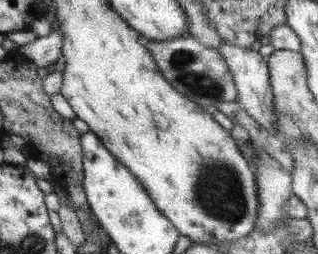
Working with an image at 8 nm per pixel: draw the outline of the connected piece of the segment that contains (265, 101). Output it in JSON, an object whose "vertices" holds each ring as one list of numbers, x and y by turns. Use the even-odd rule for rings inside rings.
{"vertices":[[222,42,219,51,223,60,227,63,237,88,237,103,263,128,272,133,275,132,275,128,278,128,278,118,276,117,275,106,273,106,268,59,263,58,250,47,239,47,225,42]]}

